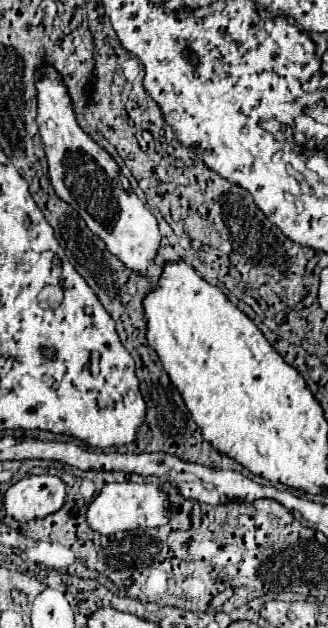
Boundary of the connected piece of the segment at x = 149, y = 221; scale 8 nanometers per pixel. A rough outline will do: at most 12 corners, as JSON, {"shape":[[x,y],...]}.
{"shape":[[53,68],[37,124],[55,194],[149,278],[157,218],[79,128]]}

